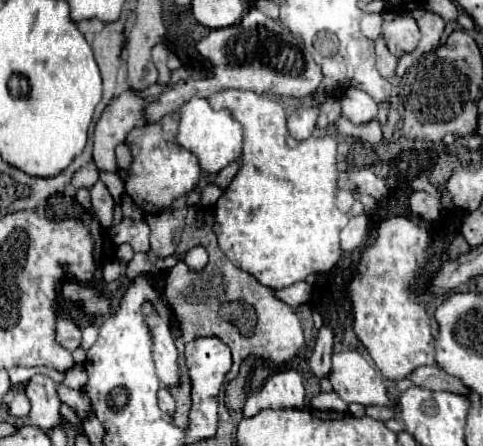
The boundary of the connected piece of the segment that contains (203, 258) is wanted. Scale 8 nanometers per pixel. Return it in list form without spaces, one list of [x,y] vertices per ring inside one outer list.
[[[196,246],[194,250],[184,252],[182,260],[184,260],[184,264],[186,264],[190,270],[200,272],[200,270],[206,266],[206,262],[208,262],[208,252],[206,252],[202,246]]]

